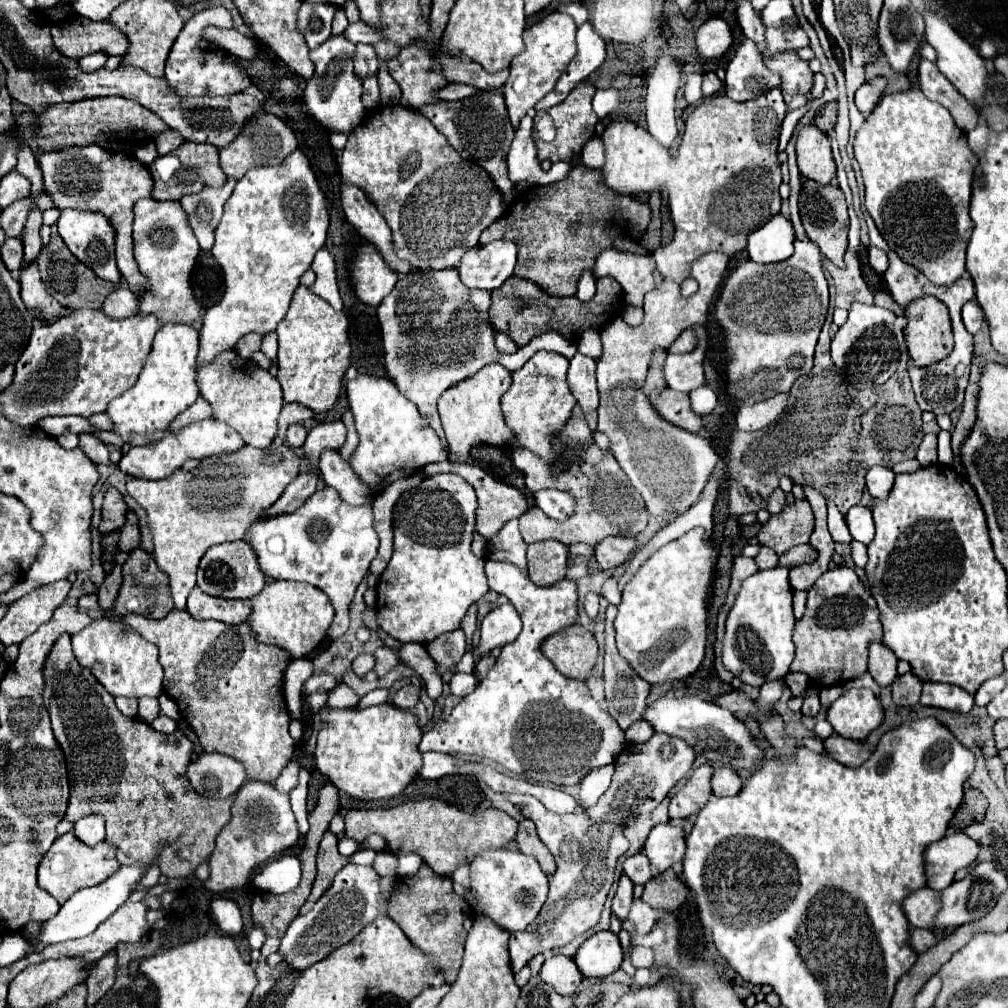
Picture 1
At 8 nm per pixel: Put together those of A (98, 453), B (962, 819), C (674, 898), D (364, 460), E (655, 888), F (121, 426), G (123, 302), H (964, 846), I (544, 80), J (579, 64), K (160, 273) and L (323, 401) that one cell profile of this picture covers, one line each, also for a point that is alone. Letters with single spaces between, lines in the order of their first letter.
A
B
C E
D
F
G
H
I
J
K
L

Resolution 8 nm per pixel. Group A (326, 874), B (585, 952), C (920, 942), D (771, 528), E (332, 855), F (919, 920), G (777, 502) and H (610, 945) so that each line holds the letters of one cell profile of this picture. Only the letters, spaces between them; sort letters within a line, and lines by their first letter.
A E
B H
C
D
F
G

